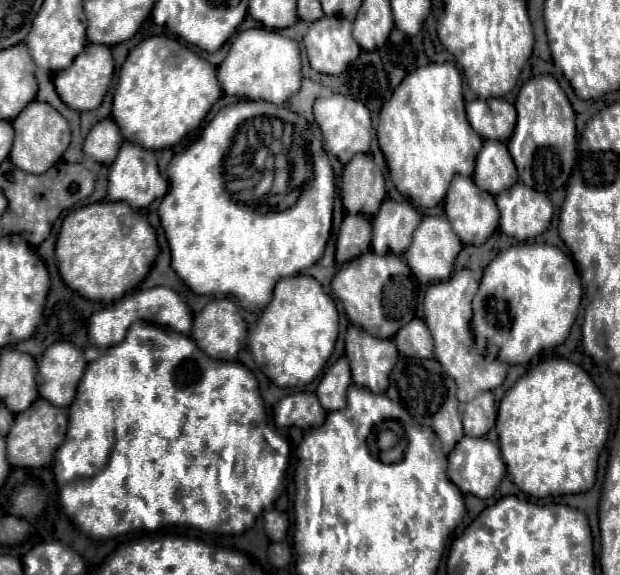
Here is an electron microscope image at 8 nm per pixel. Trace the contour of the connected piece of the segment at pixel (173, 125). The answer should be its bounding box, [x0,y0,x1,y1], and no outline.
[112,35,222,151]

